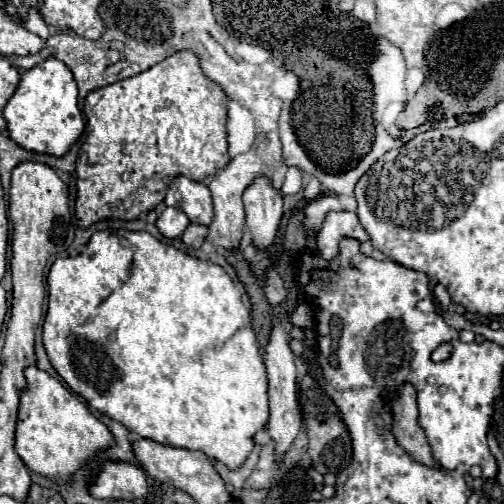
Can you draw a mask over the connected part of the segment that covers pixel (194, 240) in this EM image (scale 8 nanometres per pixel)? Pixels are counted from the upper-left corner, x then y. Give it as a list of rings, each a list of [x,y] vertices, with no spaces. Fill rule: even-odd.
[[[190,224],[186,228],[186,232],[182,234],[182,242],[186,246],[192,246],[192,248],[200,248],[204,238],[208,234],[208,226],[202,226],[202,224]]]

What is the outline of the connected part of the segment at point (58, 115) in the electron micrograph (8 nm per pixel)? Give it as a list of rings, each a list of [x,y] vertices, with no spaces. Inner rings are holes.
[[[48,58],[22,72],[20,84],[4,108],[4,118],[8,122],[10,138],[22,148],[64,156],[84,130],[82,112],[78,108],[78,88],[70,68],[56,58]]]

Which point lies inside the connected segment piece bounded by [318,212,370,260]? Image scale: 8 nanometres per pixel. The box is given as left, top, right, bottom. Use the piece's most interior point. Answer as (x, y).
(338, 225)

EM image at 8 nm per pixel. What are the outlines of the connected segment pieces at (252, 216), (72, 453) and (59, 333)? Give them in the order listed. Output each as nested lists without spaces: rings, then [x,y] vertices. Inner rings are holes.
[[[268,178],[254,180],[244,192],[246,226],[252,236],[252,246],[260,252],[268,250],[278,234],[282,220],[282,194]]]
[[[28,366],[24,376],[26,388],[20,392],[14,450],[30,470],[62,484],[92,458],[94,448],[108,448],[114,444],[114,438],[86,404],[48,372]]]
[[[102,230],[90,238],[90,242],[82,254],[78,254],[74,258],[56,258],[54,260],[54,264],[48,272],[48,314],[44,318],[42,342],[44,342],[46,354],[48,354],[54,370],[94,410],[124,424],[128,430],[136,432],[138,436],[152,436],[152,440],[156,440],[160,444],[172,444],[176,448],[200,450],[206,456],[210,456],[212,460],[224,462],[228,468],[238,468],[252,452],[254,434],[262,426],[268,424],[266,368],[262,364],[260,350],[256,344],[256,334],[250,324],[250,312],[242,304],[240,292],[234,286],[232,278],[224,272],[222,266],[188,256],[186,252],[174,248],[172,244],[156,240],[148,232],[126,232],[126,234],[118,236],[118,234],[112,234],[110,230]],[[112,330],[116,330],[116,338],[106,340],[106,336]]]

